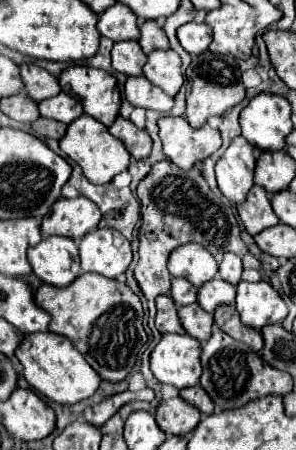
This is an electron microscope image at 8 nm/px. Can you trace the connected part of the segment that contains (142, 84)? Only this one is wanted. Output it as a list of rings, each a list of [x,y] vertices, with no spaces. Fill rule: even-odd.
[[[143,75],[127,77],[125,97],[133,107],[153,109],[153,111],[161,111],[161,113],[167,113],[173,107],[173,99],[169,95],[165,95],[159,87],[151,85]]]

